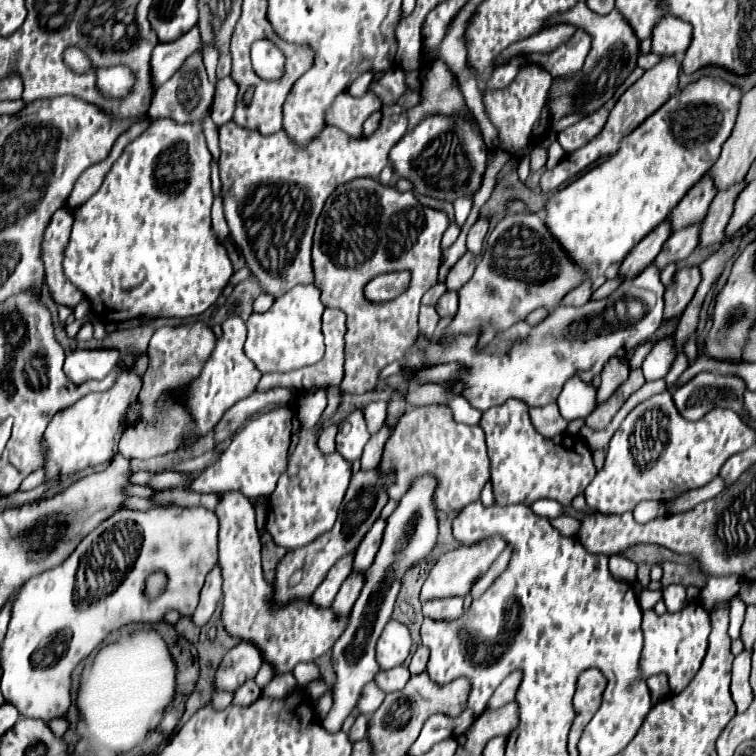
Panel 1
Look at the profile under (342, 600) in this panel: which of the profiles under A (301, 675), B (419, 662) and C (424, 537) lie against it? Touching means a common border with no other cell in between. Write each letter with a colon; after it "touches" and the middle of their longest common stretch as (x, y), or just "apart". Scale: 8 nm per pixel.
A: apart
B: apart
C: touches (358, 593)

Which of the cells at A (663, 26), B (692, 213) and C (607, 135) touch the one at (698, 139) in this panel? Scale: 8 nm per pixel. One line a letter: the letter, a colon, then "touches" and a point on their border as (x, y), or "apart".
A: apart
B: touches (684, 195)
C: touches (628, 133)

